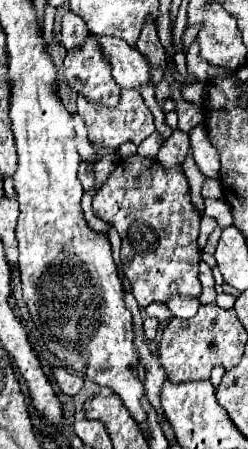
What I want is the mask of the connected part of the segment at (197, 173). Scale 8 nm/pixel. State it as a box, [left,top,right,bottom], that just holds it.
[183,154,207,215]

